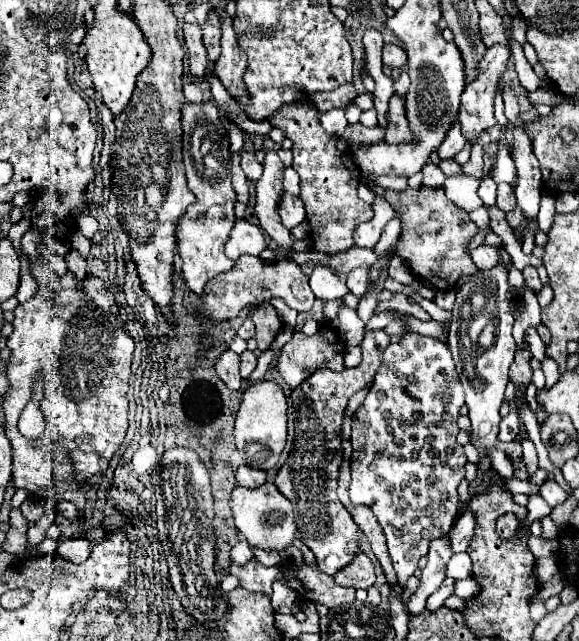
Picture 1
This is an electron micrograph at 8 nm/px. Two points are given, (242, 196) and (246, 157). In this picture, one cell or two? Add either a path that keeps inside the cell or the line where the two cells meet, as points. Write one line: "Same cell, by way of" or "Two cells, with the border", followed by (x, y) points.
Two cells, with the border (240, 153), (240, 165), (242, 171), (247, 175), (247, 178), (252, 183)

